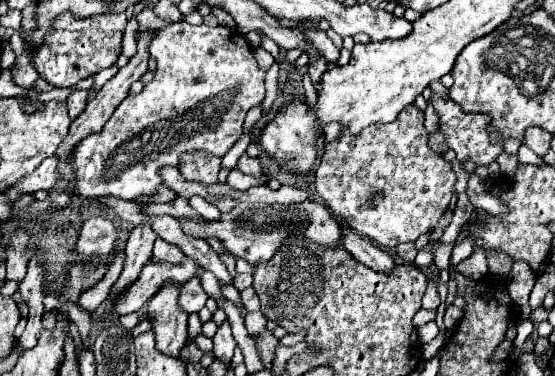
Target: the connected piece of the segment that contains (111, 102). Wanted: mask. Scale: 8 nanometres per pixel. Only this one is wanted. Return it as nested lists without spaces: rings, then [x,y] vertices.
[[[148,29],[148,31],[144,31],[142,35],[140,35],[140,39],[138,39],[138,51],[136,51],[136,55],[134,57],[130,57],[130,61],[128,61],[128,65],[126,67],[122,67],[100,91],[98,91],[98,95],[96,95],[96,99],[92,99],[88,105],[86,105],[86,109],[84,109],[84,113],[80,115],[80,117],[76,117],[74,121],[72,121],[72,125],[70,125],[70,131],[68,131],[68,135],[64,137],[64,141],[60,143],[60,147],[58,147],[58,151],[56,151],[56,155],[58,155],[58,171],[68,179],[68,181],[72,181],[72,167],[70,165],[70,149],[80,141],[80,139],[84,139],[86,135],[90,135],[90,133],[96,133],[96,131],[100,131],[102,127],[104,127],[104,123],[108,121],[108,117],[112,115],[112,111],[120,105],[120,101],[128,95],[128,91],[130,91],[130,85],[134,83],[134,81],[138,81],[146,71],[148,71],[148,59],[150,59],[150,53],[148,53],[148,45],[150,45],[150,41],[152,41],[152,37],[154,37],[154,31],[152,29]]]

